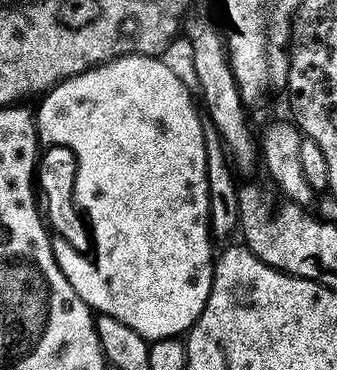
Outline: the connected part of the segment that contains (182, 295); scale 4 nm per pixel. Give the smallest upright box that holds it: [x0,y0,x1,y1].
[35,56,214,342]

